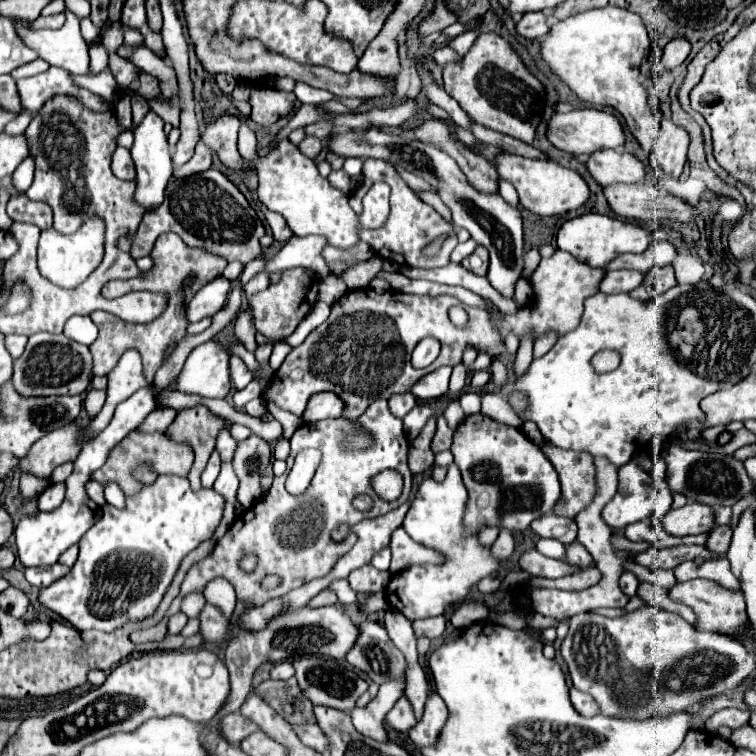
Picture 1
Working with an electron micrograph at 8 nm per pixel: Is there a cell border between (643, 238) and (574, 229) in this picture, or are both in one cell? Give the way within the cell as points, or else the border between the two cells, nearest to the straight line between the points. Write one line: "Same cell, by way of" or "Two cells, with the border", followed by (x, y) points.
Same cell, by way of (627, 236)

